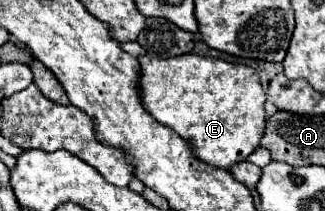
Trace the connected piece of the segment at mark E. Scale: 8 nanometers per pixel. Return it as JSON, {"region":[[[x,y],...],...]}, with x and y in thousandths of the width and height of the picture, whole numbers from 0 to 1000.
{"region":[[[563,256],[545,275],[465,275],[428,265],[434,303],[434,464],[465,550],[538,616],[551,645],[594,673],[594,720],[637,777],[668,796],[711,796],[748,768],[803,682],[803,635],[815,626],[815,436],[797,389],[785,322],[754,303],[711,303],[674,275]]]}

